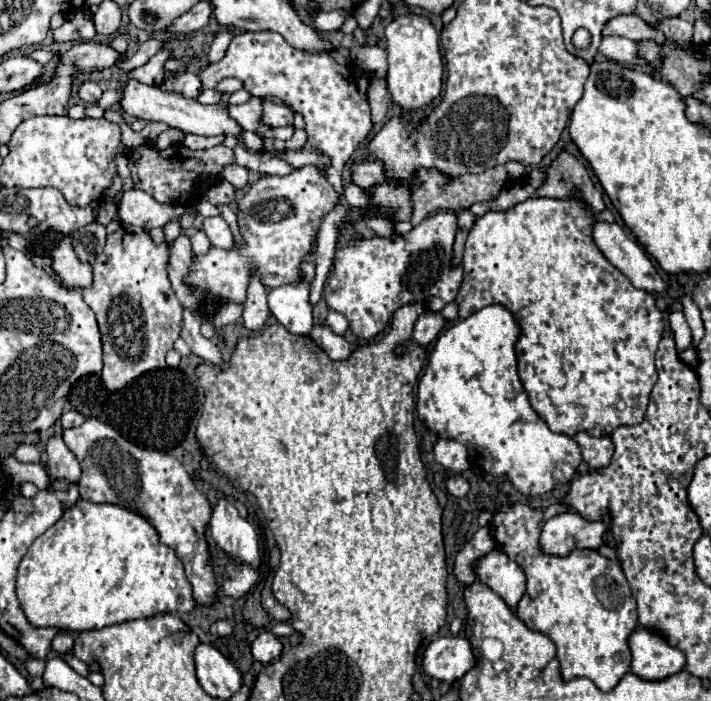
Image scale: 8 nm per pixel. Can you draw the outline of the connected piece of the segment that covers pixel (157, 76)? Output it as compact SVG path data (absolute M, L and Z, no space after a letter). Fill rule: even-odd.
M159 50L145 66L129 72L131 78L139 80L141 84L147 84L147 86L159 86L163 80L165 80L165 72L163 72L163 64L165 60L169 58L169 52L167 50Z

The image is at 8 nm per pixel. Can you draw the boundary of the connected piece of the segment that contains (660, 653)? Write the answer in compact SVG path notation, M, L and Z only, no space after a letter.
M637 628L629 636L629 648L633 654L631 672L647 682L665 680L685 666L685 654L661 640L661 636Z

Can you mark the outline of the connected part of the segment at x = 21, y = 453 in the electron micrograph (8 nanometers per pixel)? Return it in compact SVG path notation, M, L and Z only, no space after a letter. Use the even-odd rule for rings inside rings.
M19 444L15 454L13 454L19 462L39 462L39 452L33 444Z

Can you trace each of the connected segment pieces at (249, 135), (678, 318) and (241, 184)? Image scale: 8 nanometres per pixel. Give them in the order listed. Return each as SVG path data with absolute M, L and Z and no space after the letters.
M244 130L239 138L227 136L225 142L222 142L222 144L229 148L234 148L234 146L239 145L243 149L253 153L261 152L264 147L263 140L248 130Z
M671 312L668 317L669 324L671 324L671 330L675 334L675 344L677 344L677 350L683 352L685 348L691 346L693 342L693 336L691 336L691 328L683 316L683 312Z
M227 164L223 168L223 180L231 182L233 188L237 188L237 190L245 188L247 186L247 170L237 166L237 164Z

